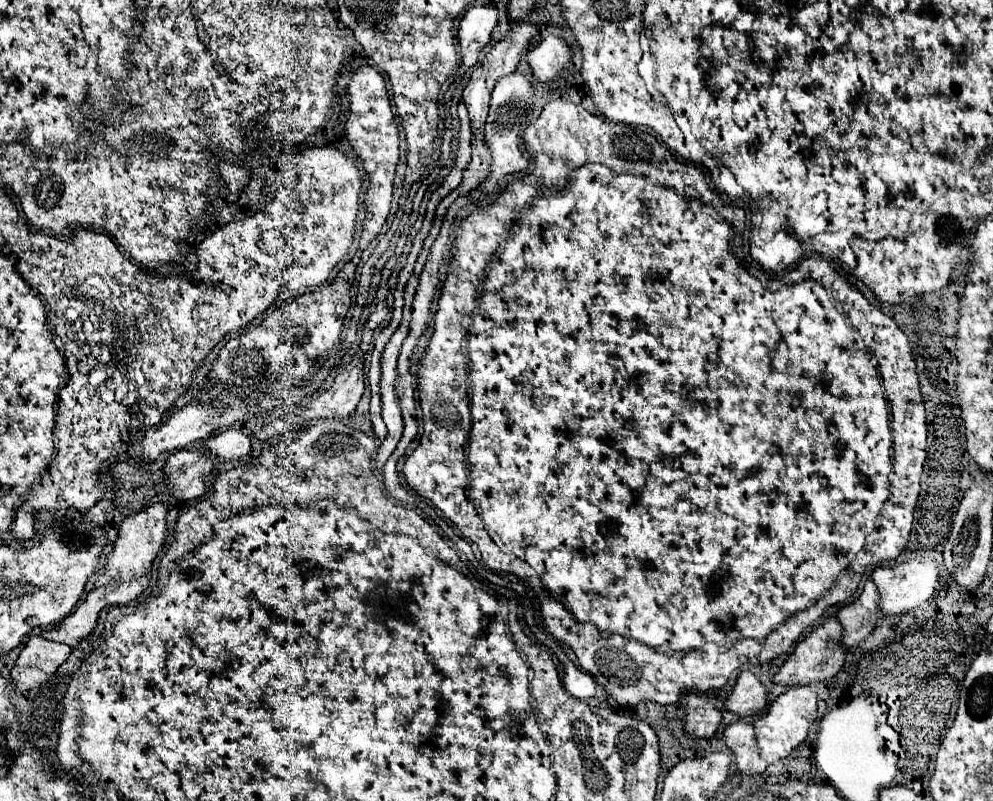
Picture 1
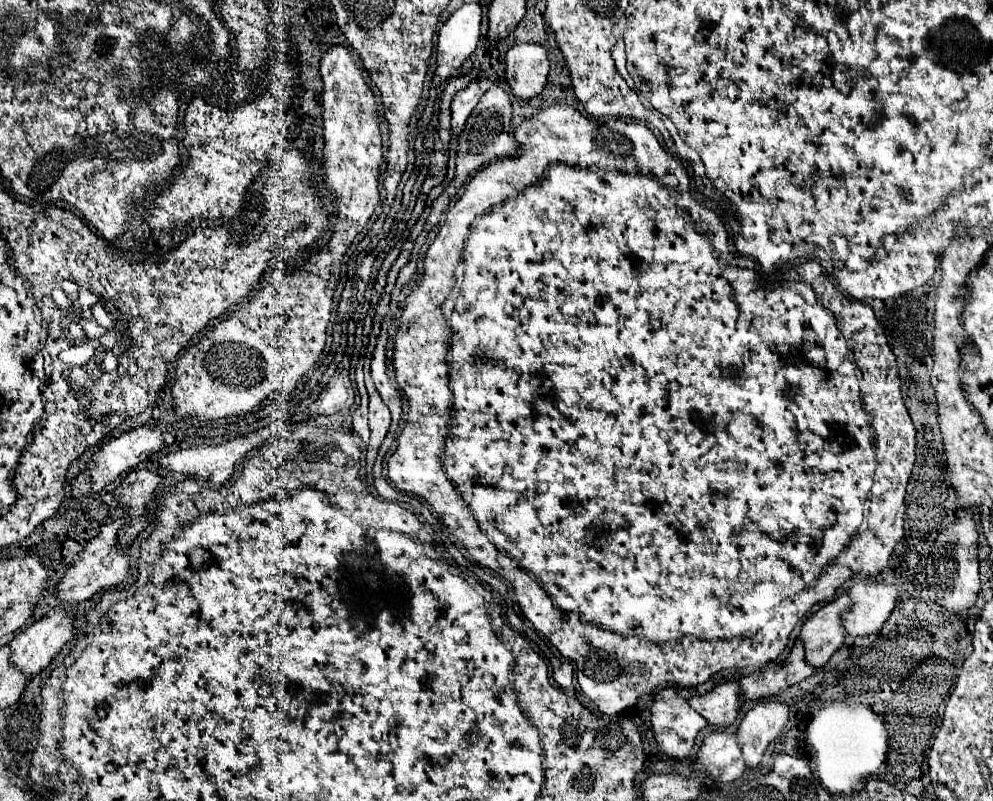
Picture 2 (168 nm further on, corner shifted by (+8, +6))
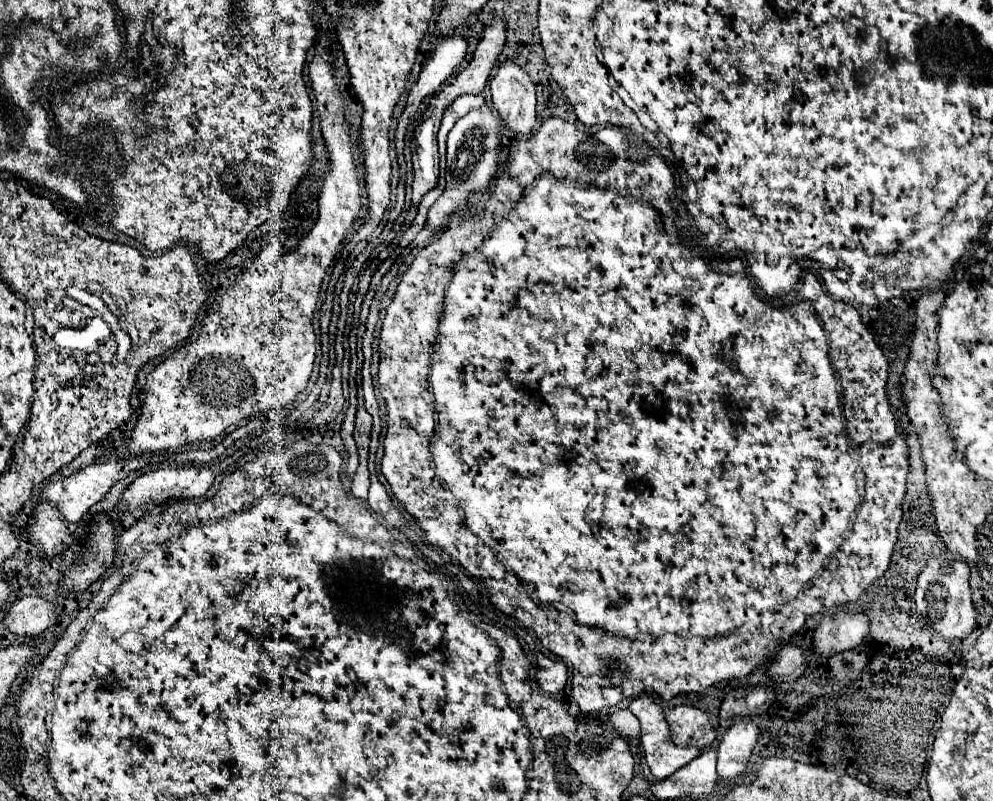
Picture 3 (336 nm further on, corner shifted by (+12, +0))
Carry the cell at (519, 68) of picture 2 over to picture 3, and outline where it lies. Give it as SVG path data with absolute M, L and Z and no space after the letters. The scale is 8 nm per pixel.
M505 61L489 87L493 107L505 127L515 133L529 135L535 127L535 85L529 75L513 61Z

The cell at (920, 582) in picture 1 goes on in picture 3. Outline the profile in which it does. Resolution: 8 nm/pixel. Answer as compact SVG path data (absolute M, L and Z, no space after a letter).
M841 611L833 619L823 619L813 631L813 653L819 657L831 657L839 651L855 649L863 643L869 631L869 619L863 613Z

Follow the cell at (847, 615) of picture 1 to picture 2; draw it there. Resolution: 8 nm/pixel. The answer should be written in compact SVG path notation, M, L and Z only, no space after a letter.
M839 595L835 601L821 607L803 623L799 637L805 643L809 663L813 663L815 667L823 667L829 661L829 657L843 645L847 631L841 617L851 607L851 597Z

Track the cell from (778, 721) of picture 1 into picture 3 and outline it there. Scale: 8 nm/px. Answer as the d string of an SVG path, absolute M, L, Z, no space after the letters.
M737 719L723 735L717 747L717 775L735 777L743 773L759 737L759 729L753 723Z

